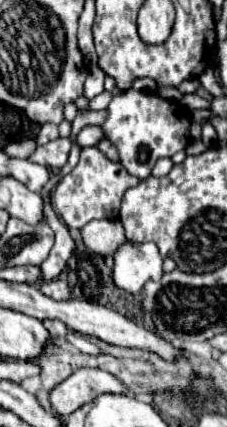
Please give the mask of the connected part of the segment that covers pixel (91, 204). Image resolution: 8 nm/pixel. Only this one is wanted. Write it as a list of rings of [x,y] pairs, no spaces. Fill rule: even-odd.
[[[92,145],[82,149],[78,165],[56,185],[52,207],[58,211],[60,219],[74,229],[82,229],[92,219],[116,219],[124,191],[128,187],[134,187],[138,181],[138,177],[126,173],[120,163],[110,161],[96,145]]]

